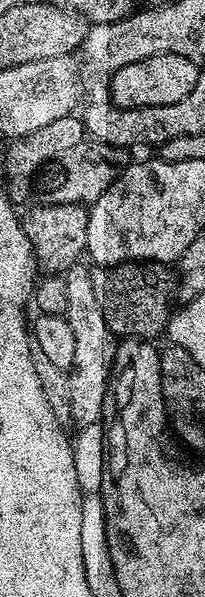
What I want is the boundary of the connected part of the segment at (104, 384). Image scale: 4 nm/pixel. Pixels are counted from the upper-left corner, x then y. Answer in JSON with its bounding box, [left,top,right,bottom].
[62,262,119,426]

